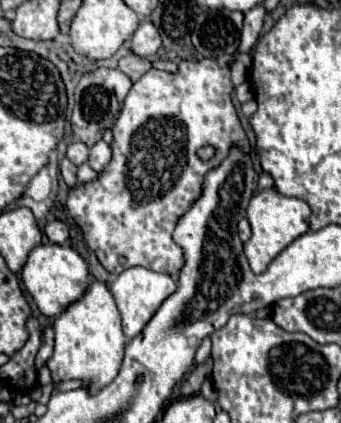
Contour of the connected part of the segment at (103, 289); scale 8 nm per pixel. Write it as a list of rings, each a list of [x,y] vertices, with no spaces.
[[[92,279],[84,297],[72,303],[54,321],[54,353],[46,361],[52,383],[78,379],[86,385],[88,393],[94,395],[116,377],[122,365],[124,345],[126,335],[120,327],[120,311],[116,309],[114,297],[104,283]]]

